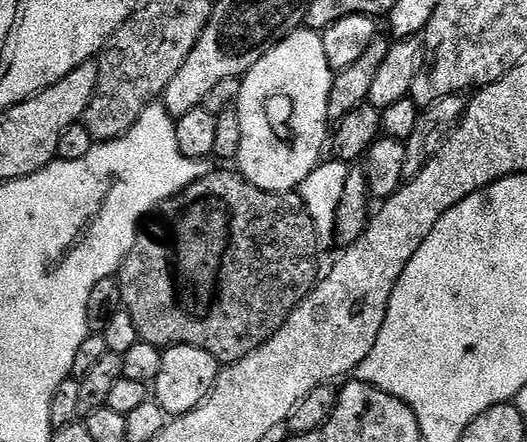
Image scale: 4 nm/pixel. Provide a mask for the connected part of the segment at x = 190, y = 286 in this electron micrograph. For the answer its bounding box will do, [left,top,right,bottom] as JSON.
[117,170,321,366]

